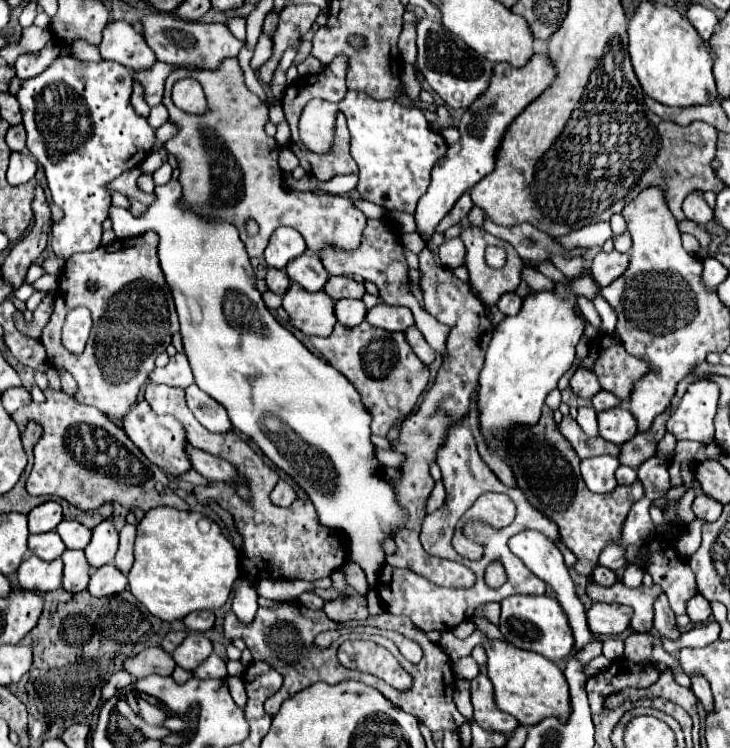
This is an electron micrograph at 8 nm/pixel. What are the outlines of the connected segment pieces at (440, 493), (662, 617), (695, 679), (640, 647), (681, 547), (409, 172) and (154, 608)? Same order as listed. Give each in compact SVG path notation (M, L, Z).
M440 480L440 482L436 482L436 486L434 486L434 490L432 490L430 498L428 498L428 506L426 506L428 508L428 514L430 512L436 512L438 508L442 508L444 500L446 500L446 490L444 490L444 484Z
M660 594L654 604L654 628L660 632L660 636L666 636L670 640L678 640L682 636L680 628L674 622L674 614L670 610L670 604L666 600L666 594Z
M692 676L692 692L696 694L696 698L702 702L704 710L710 712L714 708L714 700L712 700L712 692L710 692L710 684L700 678L700 676Z
M630 634L624 644L626 658L634 662L666 662L670 668L676 668L676 682L680 682L680 686L690 686L690 678L682 672L678 660L672 654L664 652L658 634Z
M696 518L688 524L686 532L678 540L678 552L682 556L690 556L690 554L696 552L696 548L700 546L700 530L702 530L704 524L706 524L704 520L696 520Z
M348 92L338 106L348 118L348 130L352 136L350 152L360 168L360 180L356 186L360 198L390 212L398 210L414 214L418 198L430 184L432 166L448 148L440 132L432 130L422 110L402 106L392 98L374 100L362 92Z
M176 508L148 510L136 526L134 566L128 572L132 594L152 616L166 622L186 616L184 624L194 632L206 632L214 624L214 612L196 610L218 610L228 600L232 584L240 576L236 548L214 521L210 532L201 532L198 523L203 517L198 512L182 512Z

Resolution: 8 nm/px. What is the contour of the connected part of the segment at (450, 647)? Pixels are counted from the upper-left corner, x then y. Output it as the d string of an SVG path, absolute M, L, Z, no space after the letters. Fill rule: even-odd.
M442 630L440 632L440 648L444 652L448 652L448 656L452 658L452 662L456 662L460 658L460 650L472 650L472 646L484 646L486 654L488 654L488 678L494 684L494 696L496 696L496 704L502 712L512 714L520 724L532 726L538 724L540 720L548 718L548 716L560 716L562 720L566 720L568 716L568 708L570 708L570 696L568 696L568 684L566 678L562 674L562 668L528 650L520 650L516 646L512 646L510 642L504 640L490 640L486 636L480 634L472 634L466 640L456 638L450 630ZM462 642L462 644L460 644Z

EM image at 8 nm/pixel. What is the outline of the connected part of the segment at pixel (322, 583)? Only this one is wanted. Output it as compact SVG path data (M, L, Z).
M329 577L316 580L314 582L306 582L297 580L295 582L289 580L260 580L257 585L257 593L259 596L270 600L277 601L293 601L297 600L299 596L306 591L313 591L314 589L329 589L332 581Z

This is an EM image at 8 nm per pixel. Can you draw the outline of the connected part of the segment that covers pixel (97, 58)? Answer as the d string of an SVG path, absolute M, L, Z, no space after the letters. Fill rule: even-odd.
M82 40L72 44L72 56L82 60L82 62L102 62L102 56L100 56L98 48L90 46L90 44L82 42Z

